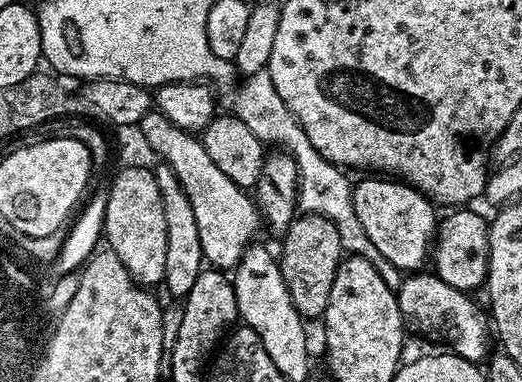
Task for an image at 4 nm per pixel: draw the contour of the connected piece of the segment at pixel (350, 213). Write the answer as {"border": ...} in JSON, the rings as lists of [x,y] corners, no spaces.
{"border":[[[263,69],[248,75],[253,79],[253,86],[249,86],[249,94],[241,98],[241,114],[237,117],[251,128],[255,136],[260,138],[267,146],[281,149],[284,153],[292,155],[296,160],[298,173],[298,207],[304,213],[327,216],[339,231],[342,251],[348,255],[363,256],[365,260],[374,265],[379,276],[386,281],[387,288],[397,291],[404,282],[403,272],[375,248],[371,238],[363,229],[359,216],[355,216],[353,200],[353,184],[345,176],[346,171],[333,162],[326,160],[307,138],[307,134],[299,124],[297,118],[287,108],[275,84],[271,81],[269,70]]]}

